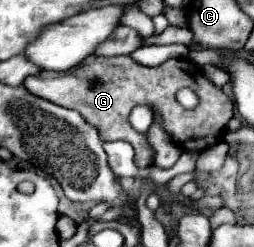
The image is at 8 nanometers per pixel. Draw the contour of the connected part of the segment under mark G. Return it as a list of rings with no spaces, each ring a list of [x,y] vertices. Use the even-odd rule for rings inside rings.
[[[90,56],[80,66],[68,70],[68,72],[40,72],[34,76],[28,76],[22,86],[36,94],[38,98],[44,98],[48,102],[60,104],[64,108],[76,110],[82,114],[82,118],[98,128],[98,134],[102,140],[124,140],[134,146],[136,152],[136,166],[152,166],[154,162],[154,148],[148,142],[148,136],[142,132],[136,132],[128,116],[134,106],[148,106],[154,114],[162,116],[162,128],[170,136],[174,144],[180,144],[182,150],[188,152],[202,152],[208,146],[216,144],[224,130],[228,120],[234,116],[234,104],[232,100],[198,70],[198,66],[188,58],[172,58],[156,68],[146,68],[130,58],[130,56],[112,56],[112,58],[98,58]],[[182,88],[190,88],[198,96],[198,106],[192,110],[186,110],[178,100],[176,92]]]

